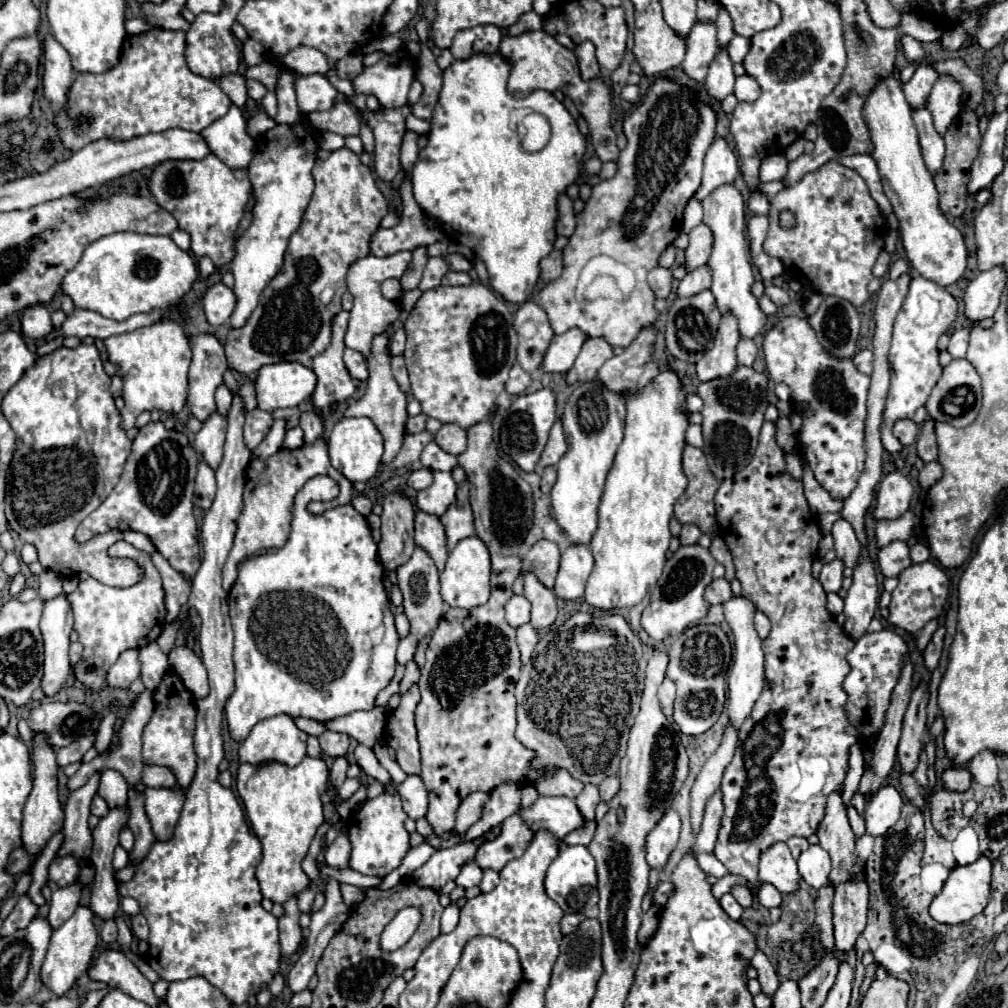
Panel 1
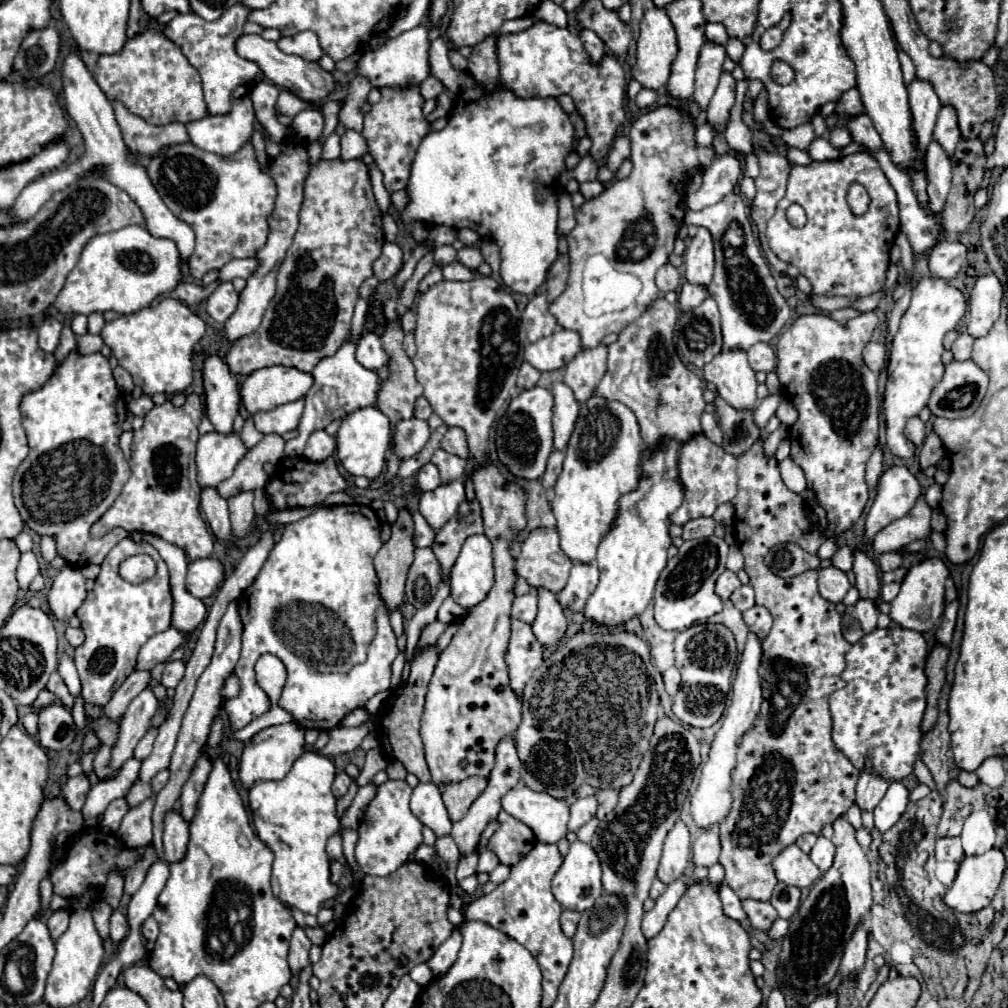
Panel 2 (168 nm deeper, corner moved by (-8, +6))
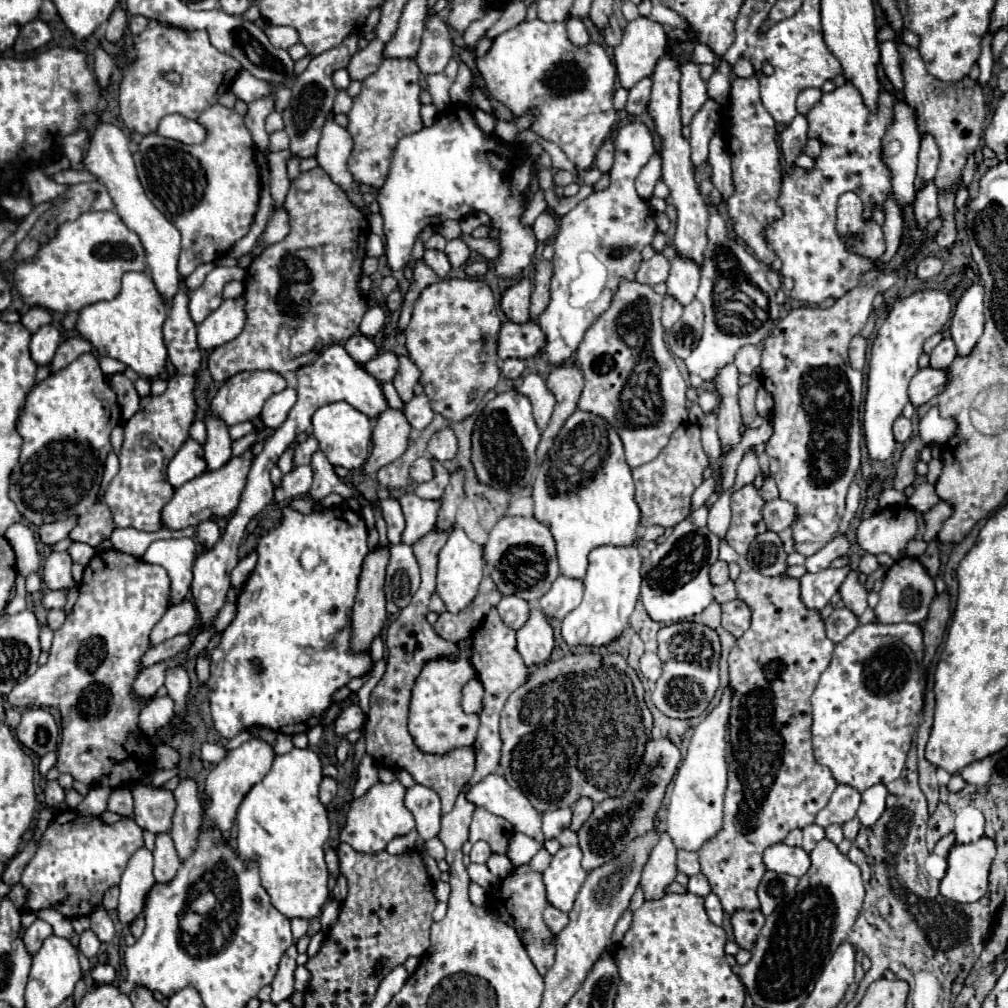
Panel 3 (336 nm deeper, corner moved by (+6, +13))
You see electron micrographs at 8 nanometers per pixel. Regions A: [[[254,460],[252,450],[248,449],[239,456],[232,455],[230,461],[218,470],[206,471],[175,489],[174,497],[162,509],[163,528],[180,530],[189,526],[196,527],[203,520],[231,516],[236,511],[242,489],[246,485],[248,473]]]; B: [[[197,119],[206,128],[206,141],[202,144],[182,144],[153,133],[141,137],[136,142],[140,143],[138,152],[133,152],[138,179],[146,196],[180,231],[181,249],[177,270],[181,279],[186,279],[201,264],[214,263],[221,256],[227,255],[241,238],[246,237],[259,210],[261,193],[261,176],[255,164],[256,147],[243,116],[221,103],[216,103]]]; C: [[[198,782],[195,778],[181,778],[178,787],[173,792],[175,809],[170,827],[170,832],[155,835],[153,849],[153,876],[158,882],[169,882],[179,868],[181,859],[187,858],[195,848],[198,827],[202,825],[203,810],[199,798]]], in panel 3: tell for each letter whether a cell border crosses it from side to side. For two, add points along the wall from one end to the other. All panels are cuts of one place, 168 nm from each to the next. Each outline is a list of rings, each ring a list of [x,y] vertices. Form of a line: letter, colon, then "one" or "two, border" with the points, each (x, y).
A: one
B: one
C: two, border (168, 833), (171, 835), (175, 851), (180, 859)

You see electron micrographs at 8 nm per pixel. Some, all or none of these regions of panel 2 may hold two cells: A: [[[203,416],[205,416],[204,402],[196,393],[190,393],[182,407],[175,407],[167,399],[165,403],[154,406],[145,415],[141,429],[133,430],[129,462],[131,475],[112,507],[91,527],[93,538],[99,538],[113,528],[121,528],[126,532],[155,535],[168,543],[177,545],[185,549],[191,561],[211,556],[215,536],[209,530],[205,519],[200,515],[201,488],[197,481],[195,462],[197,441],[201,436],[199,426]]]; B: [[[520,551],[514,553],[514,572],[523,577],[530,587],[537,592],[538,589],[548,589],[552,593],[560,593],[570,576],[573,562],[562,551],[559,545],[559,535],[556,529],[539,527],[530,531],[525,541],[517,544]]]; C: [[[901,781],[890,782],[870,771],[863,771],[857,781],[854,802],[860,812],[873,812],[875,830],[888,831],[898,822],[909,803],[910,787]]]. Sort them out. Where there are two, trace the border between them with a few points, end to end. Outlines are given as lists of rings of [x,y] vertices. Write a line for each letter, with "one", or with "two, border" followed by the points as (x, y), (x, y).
A: one
B: one
C: two, border (890, 782), (882, 797), (873, 811)

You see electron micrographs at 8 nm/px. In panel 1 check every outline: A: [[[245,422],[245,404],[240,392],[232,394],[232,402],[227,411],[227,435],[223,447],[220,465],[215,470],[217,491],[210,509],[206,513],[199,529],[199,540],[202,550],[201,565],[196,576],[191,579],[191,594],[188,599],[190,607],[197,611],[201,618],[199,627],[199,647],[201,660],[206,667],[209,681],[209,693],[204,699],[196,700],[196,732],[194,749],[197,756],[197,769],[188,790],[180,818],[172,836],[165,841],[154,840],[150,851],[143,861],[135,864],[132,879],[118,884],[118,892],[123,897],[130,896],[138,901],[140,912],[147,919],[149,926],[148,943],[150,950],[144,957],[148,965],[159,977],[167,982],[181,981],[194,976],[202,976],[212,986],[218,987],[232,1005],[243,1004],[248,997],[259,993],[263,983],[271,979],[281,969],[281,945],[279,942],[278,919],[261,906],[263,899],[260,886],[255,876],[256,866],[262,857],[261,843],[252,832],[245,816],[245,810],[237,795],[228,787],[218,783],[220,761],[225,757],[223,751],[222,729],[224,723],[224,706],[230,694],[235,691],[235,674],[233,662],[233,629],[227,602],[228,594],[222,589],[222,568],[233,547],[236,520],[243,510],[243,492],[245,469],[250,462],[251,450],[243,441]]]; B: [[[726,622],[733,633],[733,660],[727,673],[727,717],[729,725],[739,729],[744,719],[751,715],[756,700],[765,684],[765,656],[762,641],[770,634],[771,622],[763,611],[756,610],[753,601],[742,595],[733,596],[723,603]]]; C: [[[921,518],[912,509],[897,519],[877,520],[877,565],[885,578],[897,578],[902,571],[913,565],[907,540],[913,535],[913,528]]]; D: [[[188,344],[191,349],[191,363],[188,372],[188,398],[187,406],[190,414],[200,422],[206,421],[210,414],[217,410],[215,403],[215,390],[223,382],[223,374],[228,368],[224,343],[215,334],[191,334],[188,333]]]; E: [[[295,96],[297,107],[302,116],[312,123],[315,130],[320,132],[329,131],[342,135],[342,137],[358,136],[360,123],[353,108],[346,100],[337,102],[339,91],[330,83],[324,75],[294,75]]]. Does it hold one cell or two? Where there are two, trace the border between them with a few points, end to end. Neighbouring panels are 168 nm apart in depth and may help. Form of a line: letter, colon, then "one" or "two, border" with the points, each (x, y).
A: one
B: two, border (757, 610), (753, 614), (753, 622), (756, 633), (762, 640)
C: two, border (906, 541), (892, 540), (877, 549)
D: one
E: two, border (337, 102), (327, 110), (315, 110), (305, 116)

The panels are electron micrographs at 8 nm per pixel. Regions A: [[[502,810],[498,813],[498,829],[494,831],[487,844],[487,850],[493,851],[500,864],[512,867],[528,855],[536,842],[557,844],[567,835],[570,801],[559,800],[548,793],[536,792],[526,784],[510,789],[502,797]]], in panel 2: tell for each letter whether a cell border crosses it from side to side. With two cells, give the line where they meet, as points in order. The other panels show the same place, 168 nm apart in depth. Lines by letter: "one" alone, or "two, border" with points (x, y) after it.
A: two, border (502, 810), (523, 822), (532, 831), (537, 841)

